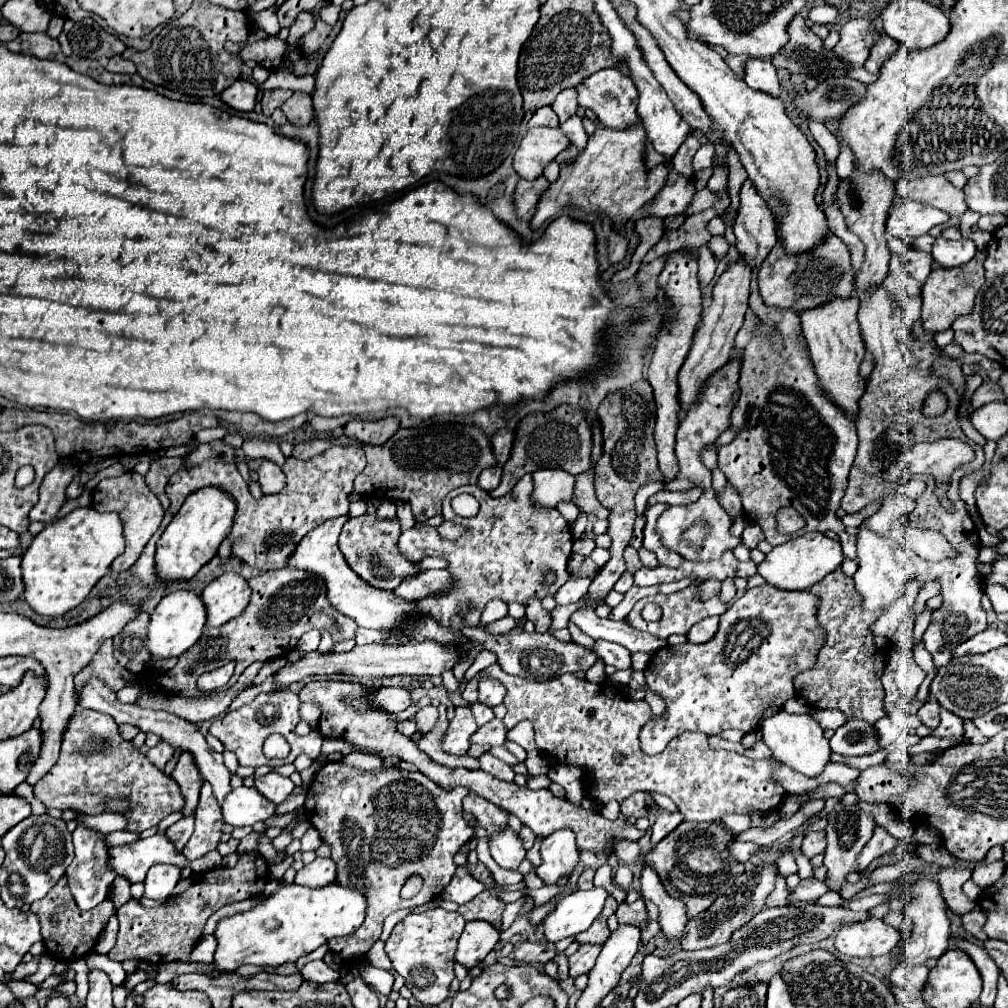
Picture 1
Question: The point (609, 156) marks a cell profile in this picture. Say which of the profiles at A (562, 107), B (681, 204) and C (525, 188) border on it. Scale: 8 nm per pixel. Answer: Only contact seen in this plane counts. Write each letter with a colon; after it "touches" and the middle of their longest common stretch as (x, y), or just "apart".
A: apart
B: touches (664, 183)
C: touches (539, 199)

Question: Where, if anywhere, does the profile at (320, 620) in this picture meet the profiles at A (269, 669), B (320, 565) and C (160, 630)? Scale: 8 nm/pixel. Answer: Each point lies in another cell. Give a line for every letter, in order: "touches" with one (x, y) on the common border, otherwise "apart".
A: touches (275, 657)
B: touches (326, 592)
C: touches (194, 643)

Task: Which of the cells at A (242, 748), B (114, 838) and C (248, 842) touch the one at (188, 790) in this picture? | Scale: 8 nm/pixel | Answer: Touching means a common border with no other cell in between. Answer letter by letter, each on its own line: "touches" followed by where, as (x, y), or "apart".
A: apart
B: apart
C: apart

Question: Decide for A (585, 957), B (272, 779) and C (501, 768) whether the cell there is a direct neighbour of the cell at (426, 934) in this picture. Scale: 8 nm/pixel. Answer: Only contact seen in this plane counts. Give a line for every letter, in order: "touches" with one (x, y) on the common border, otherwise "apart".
A: apart
B: apart
C: apart

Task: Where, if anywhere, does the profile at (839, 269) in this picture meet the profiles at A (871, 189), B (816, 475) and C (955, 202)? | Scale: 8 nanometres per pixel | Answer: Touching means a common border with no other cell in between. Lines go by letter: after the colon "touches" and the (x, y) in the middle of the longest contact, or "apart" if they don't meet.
A: touches (854, 281)
B: touches (776, 306)
C: apart

